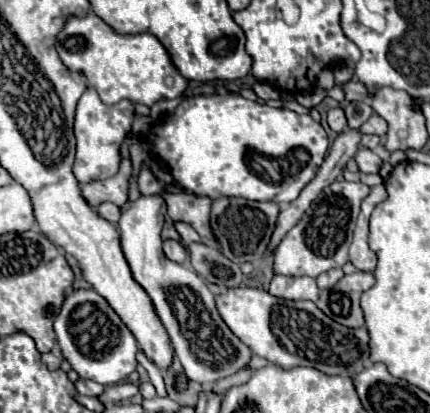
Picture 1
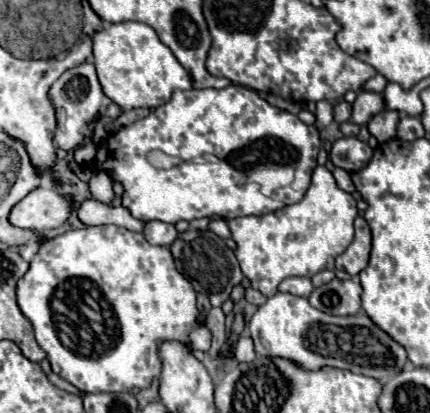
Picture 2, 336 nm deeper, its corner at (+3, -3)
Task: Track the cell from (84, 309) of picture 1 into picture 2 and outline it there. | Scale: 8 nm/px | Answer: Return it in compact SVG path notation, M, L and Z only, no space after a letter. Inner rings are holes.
M98 225L98 227L84 227L84 229L74 229L74 231L66 231L62 235L56 235L52 239L46 239L40 243L38 253L34 255L34 259L30 261L30 269L26 271L24 277L20 277L18 287L16 287L16 299L18 299L18 307L24 313L24 317L32 323L34 333L36 333L36 341L38 345L46 351L48 361L52 365L52 371L56 375L60 375L62 379L70 381L74 387L78 387L82 393L96 393L96 391L132 391L132 389L146 389L150 387L150 383L160 375L162 371L162 359L158 355L158 349L162 343L166 341L180 341L180 343L188 343L188 335L190 331L198 325L200 319L200 311L196 307L196 291L192 287L192 283L188 283L188 279L184 279L184 275L180 275L176 271L172 253L168 247L158 247L158 245L150 245L142 233L134 233L116 225Z

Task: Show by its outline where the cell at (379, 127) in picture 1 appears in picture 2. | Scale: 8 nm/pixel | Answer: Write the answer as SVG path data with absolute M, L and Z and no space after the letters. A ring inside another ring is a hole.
M382 111L370 119L368 129L378 139L378 143L386 143L396 137L398 119L400 119L398 111Z

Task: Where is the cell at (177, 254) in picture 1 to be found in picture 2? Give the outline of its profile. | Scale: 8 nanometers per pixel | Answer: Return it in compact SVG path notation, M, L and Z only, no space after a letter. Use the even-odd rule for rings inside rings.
M148 221L144 225L144 237L152 245L172 245L172 241L178 237L178 231L170 223L160 223L160 221Z

